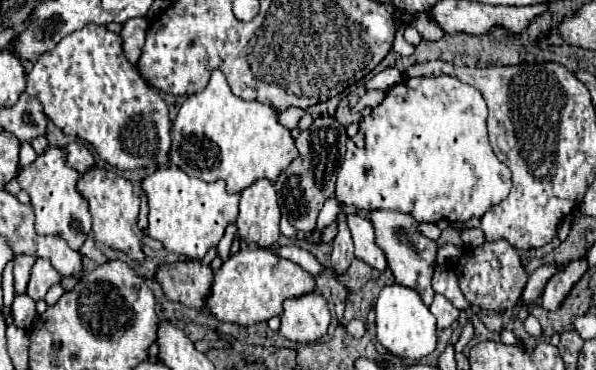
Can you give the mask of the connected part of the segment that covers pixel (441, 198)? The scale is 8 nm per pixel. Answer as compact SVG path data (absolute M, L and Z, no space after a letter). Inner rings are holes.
M455 75L411 77L393 85L385 99L371 109L359 123L365 135L365 147L358 148L351 138L346 143L345 161L337 175L335 199L357 209L389 209L409 213L423 223L481 219L491 207L501 203L511 191L511 173L501 163L487 135L487 105L479 89L459 81Z

